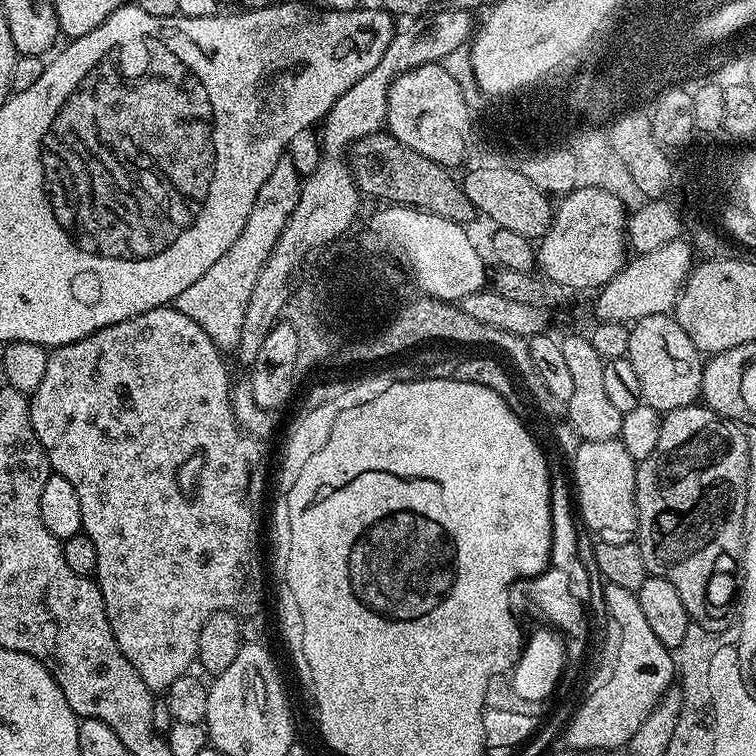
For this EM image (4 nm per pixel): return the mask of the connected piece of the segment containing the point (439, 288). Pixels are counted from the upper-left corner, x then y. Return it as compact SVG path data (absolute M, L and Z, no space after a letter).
M385 205L369 217L363 229L362 248L365 253L380 254L405 268L413 280L434 294L442 294L442 301L459 302L472 293L483 291L488 282L486 266L463 225L450 222L432 212L404 205Z

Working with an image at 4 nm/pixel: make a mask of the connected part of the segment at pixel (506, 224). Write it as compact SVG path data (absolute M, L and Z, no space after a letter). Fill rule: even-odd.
M467 171L462 176L462 187L466 198L470 198L477 213L481 215L491 212L500 220L499 228L514 230L514 234L522 234L533 242L548 232L554 217L554 204L548 196L542 198L532 184L523 176L507 171L484 171L471 175Z

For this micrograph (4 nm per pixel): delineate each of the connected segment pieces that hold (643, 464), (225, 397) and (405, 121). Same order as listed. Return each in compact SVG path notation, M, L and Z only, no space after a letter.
M703 406L691 408L679 408L673 412L663 413L662 435L658 437L658 446L654 446L654 454L650 454L648 460L639 461L636 470L636 513L640 519L638 525L638 543L642 550L642 562L646 562L649 573L653 576L666 578L666 582L674 585L682 597L682 606L686 606L689 621L693 625L705 628L707 632L719 634L726 630L726 626L732 620L731 611L715 612L712 609L712 600L708 595L712 587L720 580L720 572L732 572L741 567L744 554L744 511L746 510L746 486L748 485L748 433L734 420L726 420L724 417L714 414Z
M165 306L155 308L154 310L146 310L140 316L131 316L128 320L123 320L117 324L106 326L102 330L98 330L94 334L90 334L86 338L82 338L73 344L62 344L58 348L53 348L48 353L48 361L46 362L46 375L42 378L38 390L32 393L30 403L28 405L28 417L32 423L34 434L38 438L38 442L44 447L44 452L48 455L48 463L51 471L55 475L66 478L70 482L70 486L74 486L74 490L78 493L78 502L82 502L82 529L83 535L90 538L90 542L94 542L94 550L98 550L98 566L96 567L95 581L100 586L100 593L104 599L104 609L108 615L108 621L112 627L114 638L118 642L118 646L122 650L122 654L126 654L126 658L130 662L130 666L134 666L134 670L138 670L138 678L142 678L142 682L146 682L146 686L152 689L153 693L163 693L174 681L183 676L189 675L191 664L197 663L196 651L198 650L198 634L202 634L202 626L206 622L206 618L210 618L210 614L215 612L235 612L241 618L251 617L260 608L260 599L263 598L264 592L264 576L260 573L260 560L256 557L256 543L259 542L260 536L256 533L256 512L252 509L252 475L256 472L256 467L260 464L260 444L261 441L257 437L252 436L241 428L240 423L236 421L236 416L232 412L232 397L230 395L230 383L228 384L228 368L224 365L225 357L219 350L215 342L213 342L204 330L196 322L190 322L190 318L186 318L184 314L177 311L174 306Z
M427 64L403 72L389 84L386 126L403 145L452 170L466 158L476 130L473 113L465 102L461 85L444 66Z

